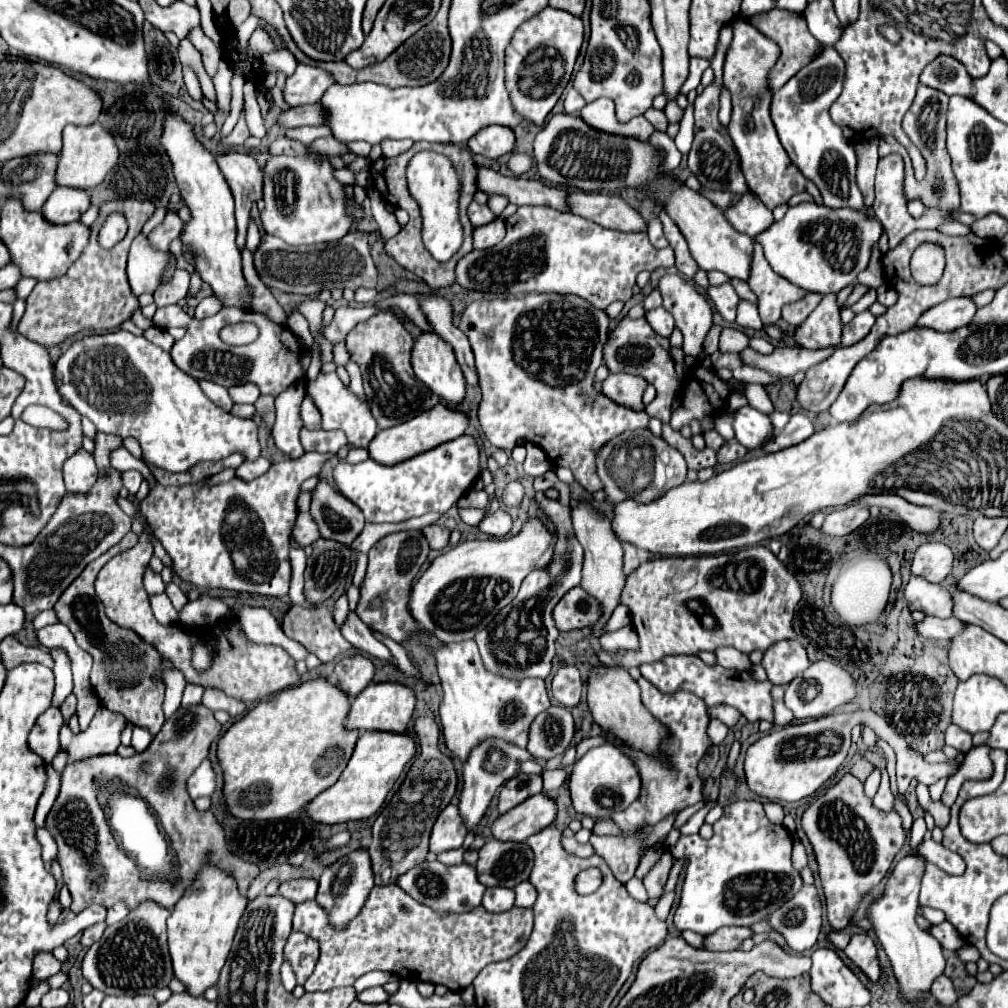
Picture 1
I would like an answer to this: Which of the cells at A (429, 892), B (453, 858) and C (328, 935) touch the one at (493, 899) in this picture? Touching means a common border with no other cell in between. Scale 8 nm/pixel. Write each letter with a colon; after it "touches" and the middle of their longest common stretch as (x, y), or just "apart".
A: touches (482, 897)
B: apart
C: touches (495, 914)

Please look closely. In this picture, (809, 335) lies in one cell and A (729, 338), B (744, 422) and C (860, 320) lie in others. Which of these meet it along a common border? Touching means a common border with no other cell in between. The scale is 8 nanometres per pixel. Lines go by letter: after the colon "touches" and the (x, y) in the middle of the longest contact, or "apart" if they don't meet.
A: apart
B: apart
C: touches (840, 336)

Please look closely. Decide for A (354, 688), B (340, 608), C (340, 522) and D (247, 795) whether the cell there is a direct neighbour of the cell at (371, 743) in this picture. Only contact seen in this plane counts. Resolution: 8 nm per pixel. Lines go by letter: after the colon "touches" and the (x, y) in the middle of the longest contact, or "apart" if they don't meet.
A: apart
B: apart
C: apart
D: touches (339, 776)

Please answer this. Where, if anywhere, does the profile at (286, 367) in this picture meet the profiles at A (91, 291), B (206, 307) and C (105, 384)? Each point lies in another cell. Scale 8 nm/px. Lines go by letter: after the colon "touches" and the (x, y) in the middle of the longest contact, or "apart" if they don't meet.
A: apart
B: touches (207, 317)
C: touches (181, 369)

